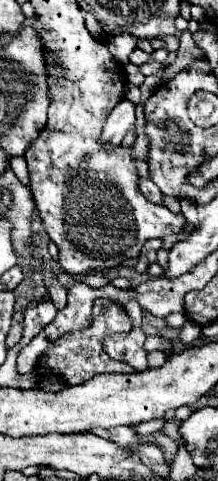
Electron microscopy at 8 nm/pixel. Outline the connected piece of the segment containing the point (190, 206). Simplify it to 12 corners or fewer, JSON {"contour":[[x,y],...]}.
{"contour":[[180,199],[181,212],[195,228],[198,225],[196,203]]}

